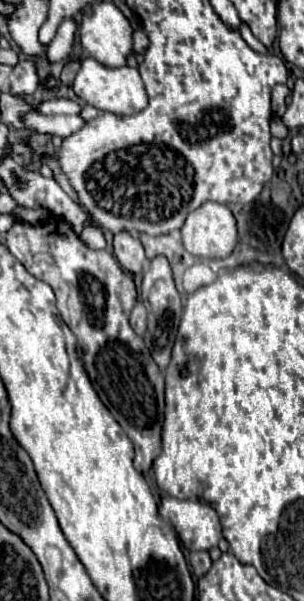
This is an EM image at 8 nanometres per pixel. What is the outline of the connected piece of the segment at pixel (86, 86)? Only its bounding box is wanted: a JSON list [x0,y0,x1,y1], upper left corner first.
[74,57,148,115]

